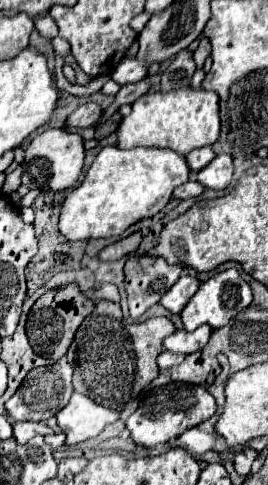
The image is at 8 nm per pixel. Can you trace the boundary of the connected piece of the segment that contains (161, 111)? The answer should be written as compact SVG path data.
M180 87L174 91L146 93L132 103L132 113L122 119L118 127L118 147L172 147L188 155L192 149L216 143L220 135L218 93L194 87Z

